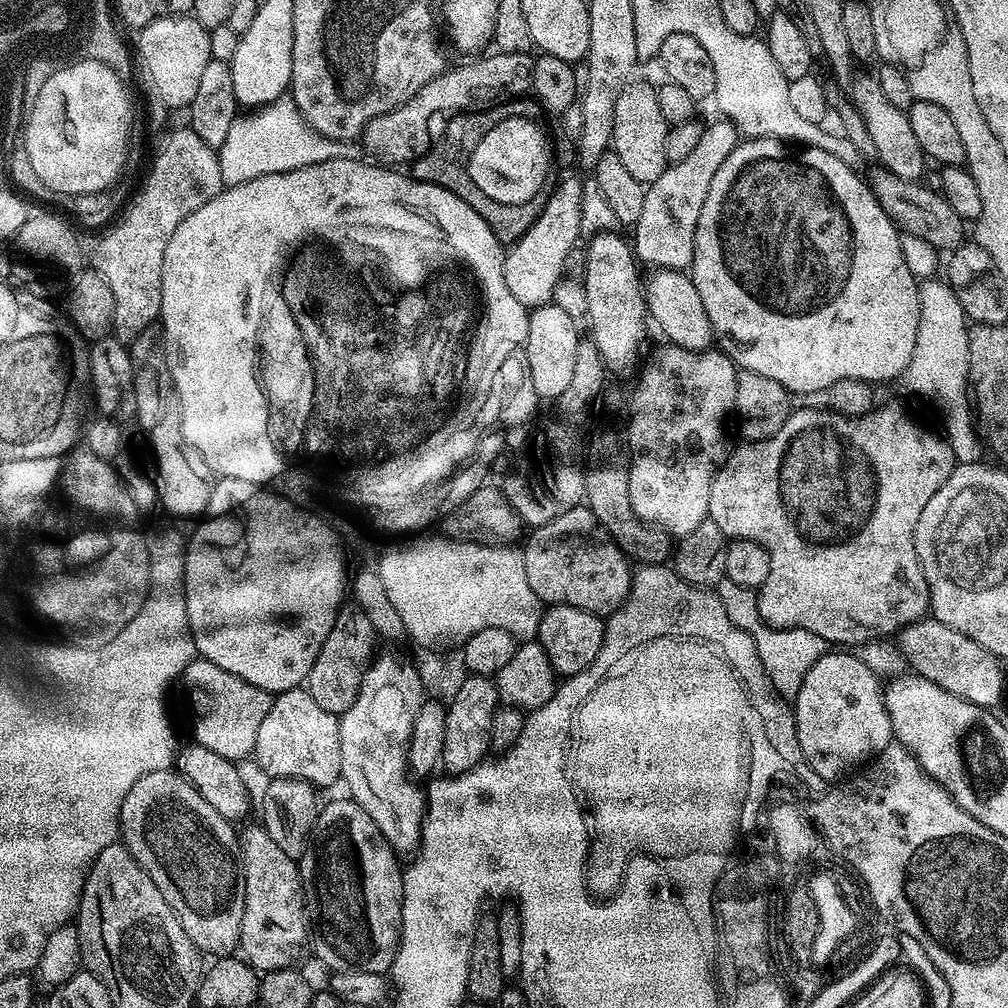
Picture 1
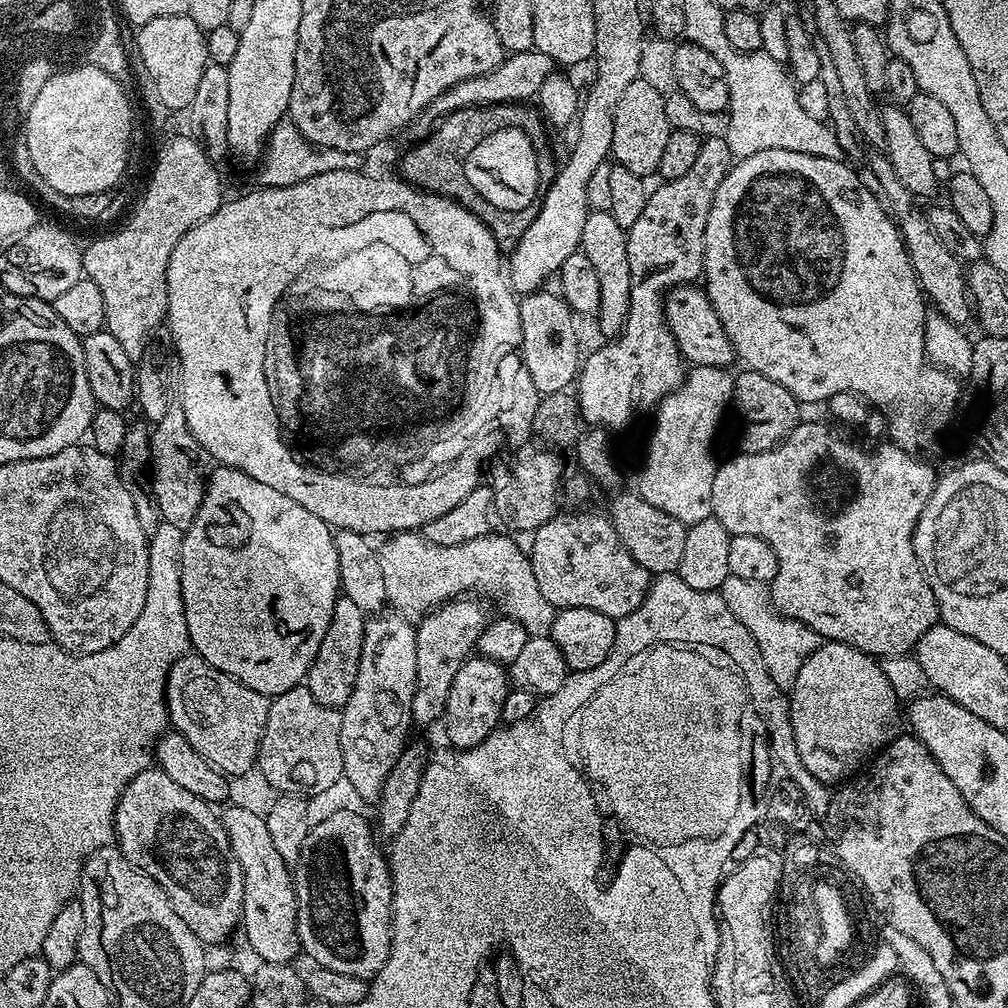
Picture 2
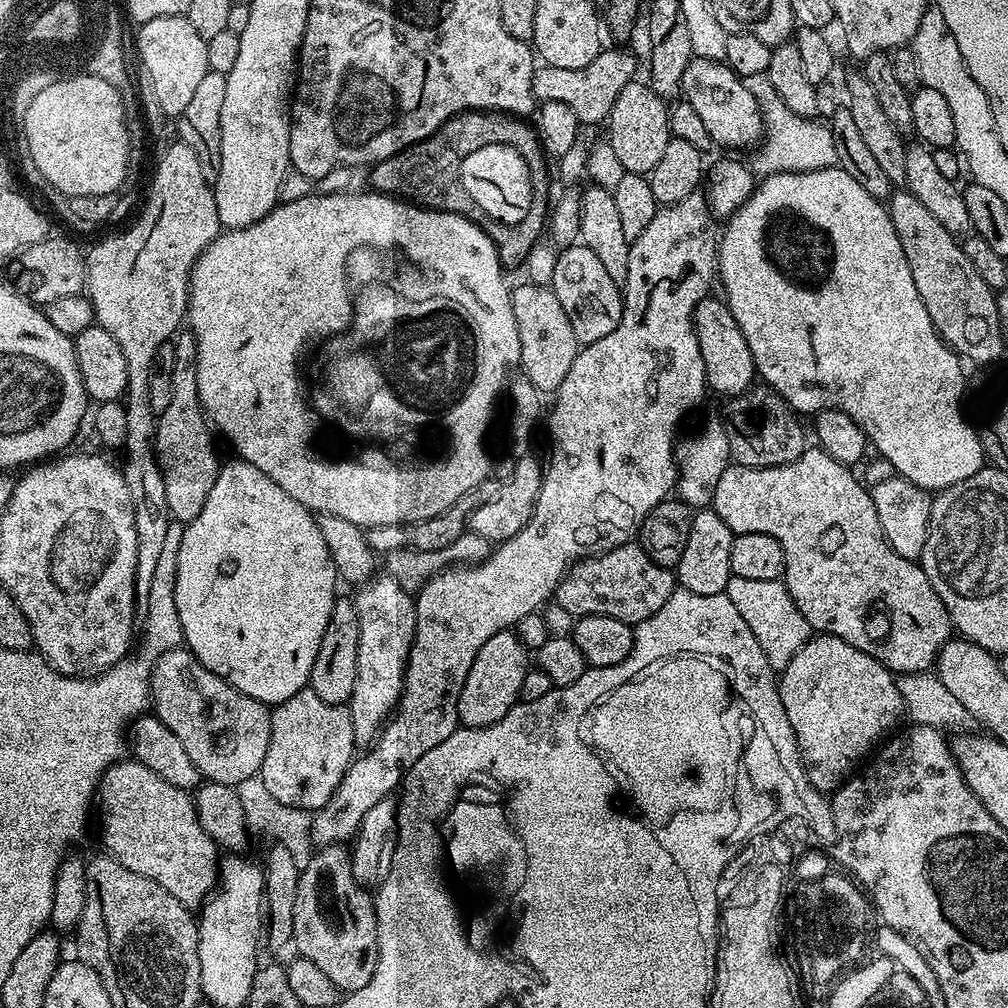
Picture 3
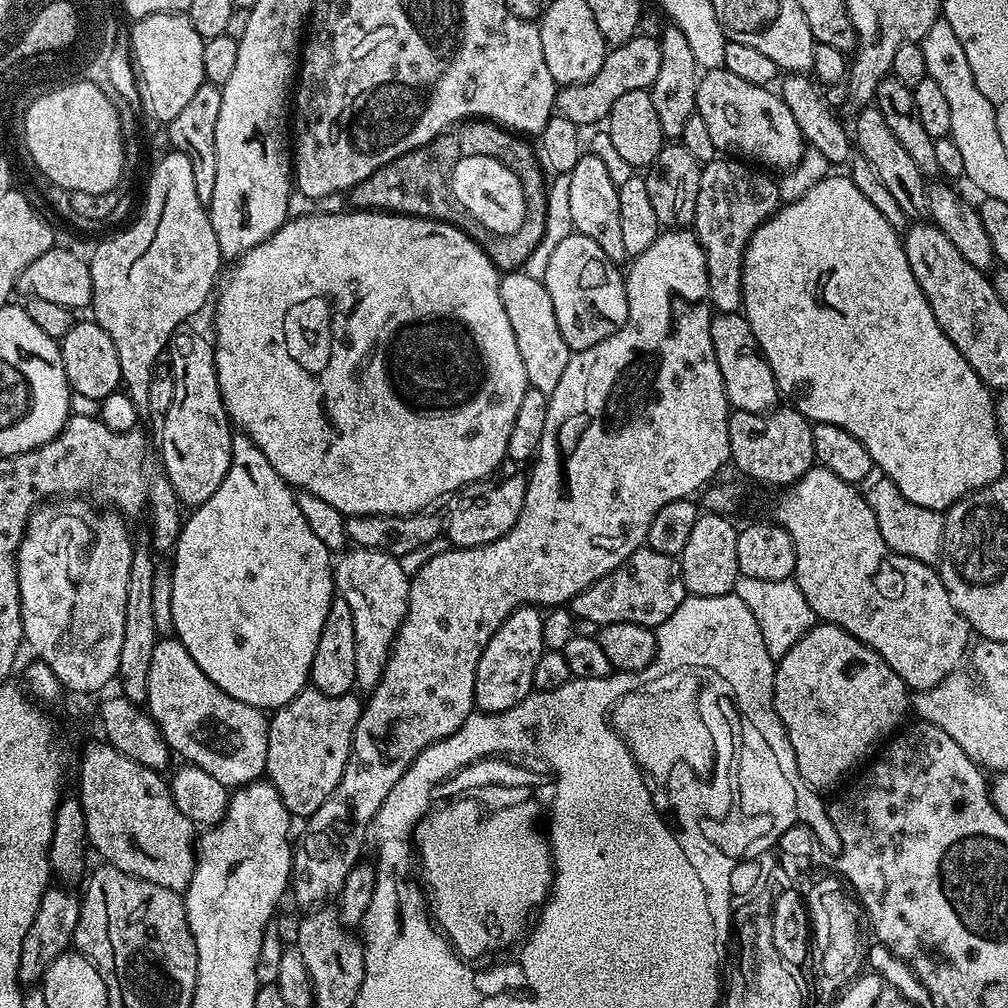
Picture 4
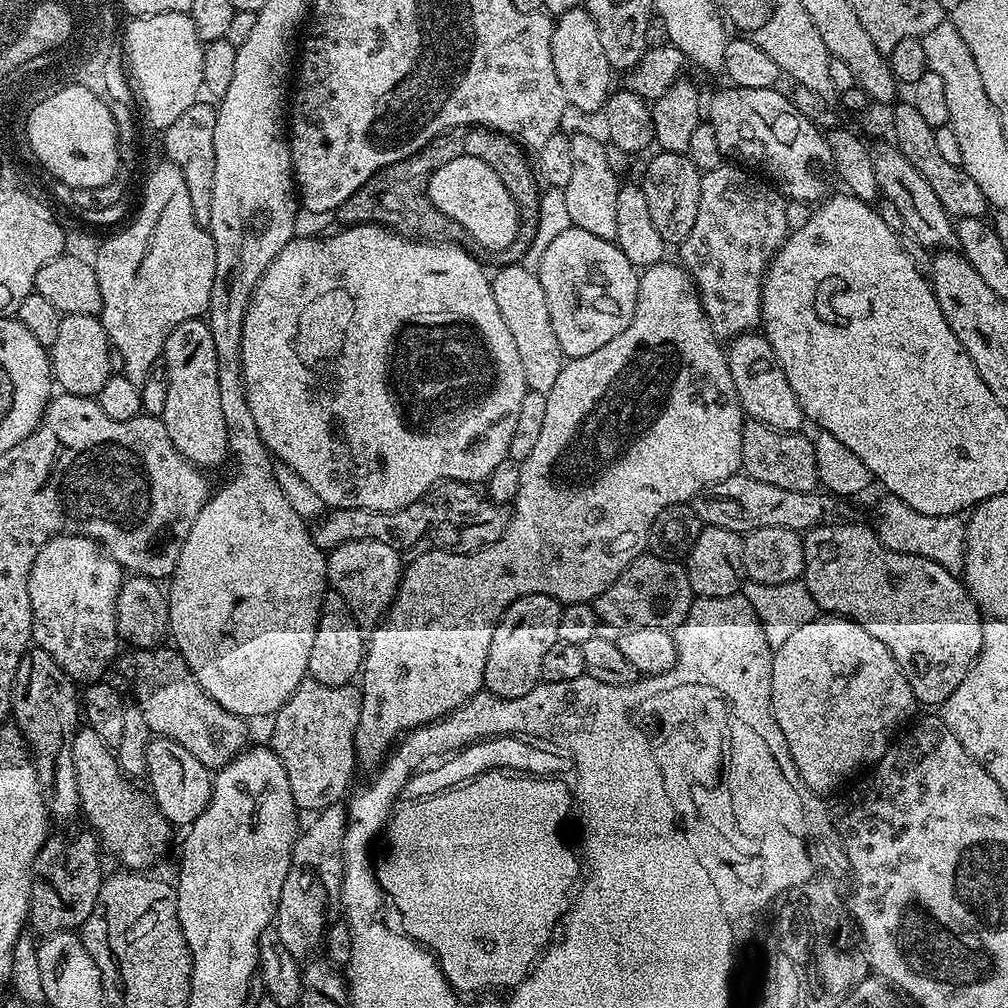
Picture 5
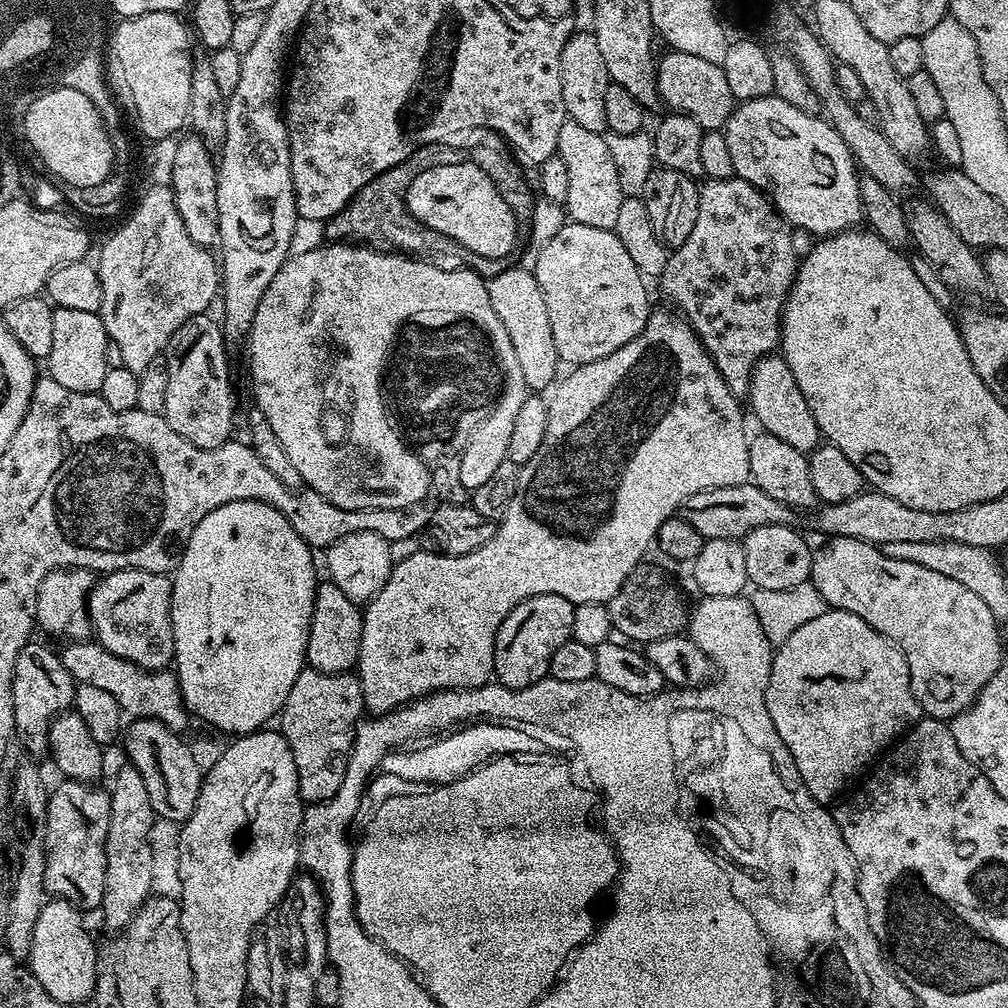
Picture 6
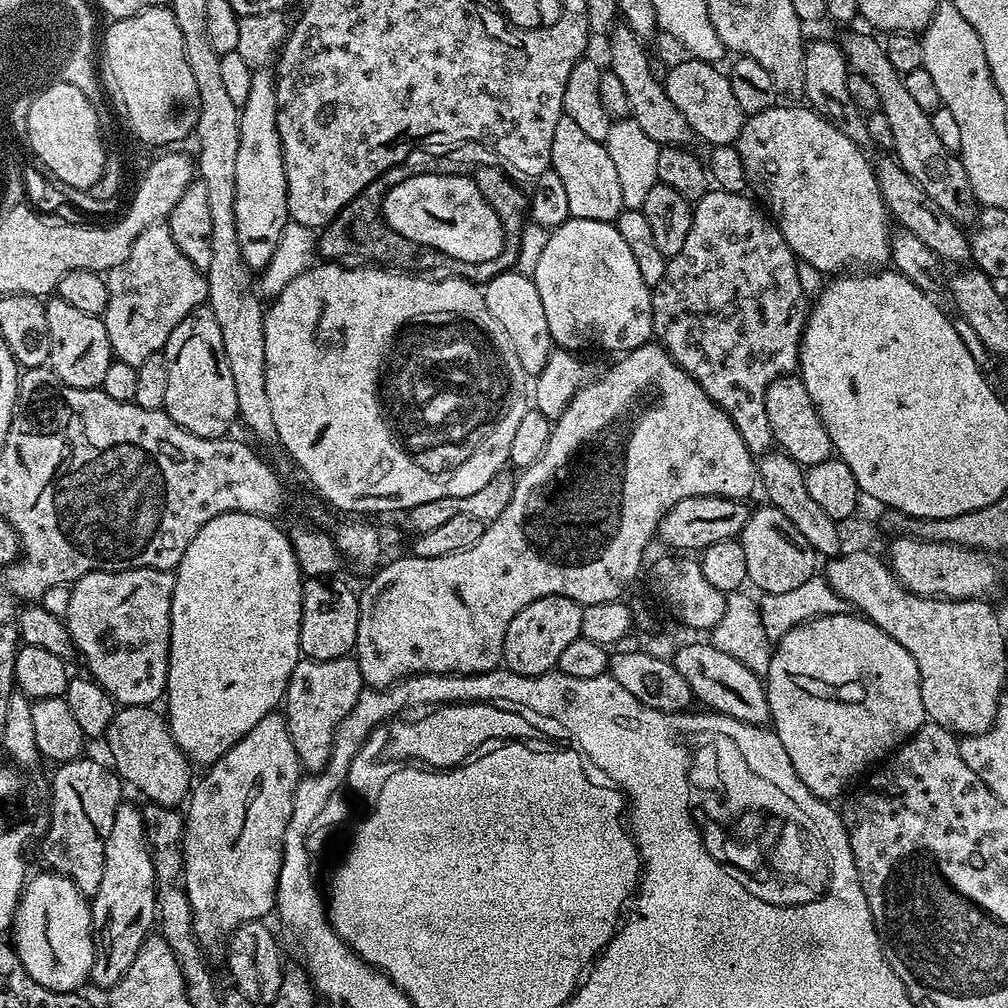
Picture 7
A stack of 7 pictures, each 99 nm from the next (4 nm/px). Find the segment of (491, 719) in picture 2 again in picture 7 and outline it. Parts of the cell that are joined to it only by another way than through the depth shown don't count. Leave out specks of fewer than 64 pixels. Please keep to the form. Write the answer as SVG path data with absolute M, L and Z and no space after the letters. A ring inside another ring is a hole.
M547 596L530 602L506 626L502 664L507 671L519 676L540 676L553 671L558 662L558 654L570 646L570 642L581 639L582 607L565 596Z

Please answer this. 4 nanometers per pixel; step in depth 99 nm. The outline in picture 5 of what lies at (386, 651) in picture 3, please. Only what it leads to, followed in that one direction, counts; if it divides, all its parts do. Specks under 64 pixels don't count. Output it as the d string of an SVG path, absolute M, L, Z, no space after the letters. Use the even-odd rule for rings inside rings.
M373 540L346 542L327 553L329 585L338 594L342 594L346 606L350 606L361 628L375 628L384 619L392 600L396 597L402 575L400 556L401 553L386 546L386 542Z

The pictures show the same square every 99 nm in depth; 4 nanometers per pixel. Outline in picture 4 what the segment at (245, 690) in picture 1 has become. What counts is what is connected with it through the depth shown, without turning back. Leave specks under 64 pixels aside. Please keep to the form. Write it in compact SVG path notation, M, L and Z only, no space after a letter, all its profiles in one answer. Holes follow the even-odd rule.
M175 638L157 639L154 655L150 661L150 686L148 687L148 703L146 711L160 728L169 749L180 756L185 756L187 763L216 778L229 790L235 790L251 784L265 775L266 746L268 745L269 717L263 711L246 702L238 702L238 698L230 698L226 690L214 686L206 674L202 674L202 666L190 658L190 650L182 646Z

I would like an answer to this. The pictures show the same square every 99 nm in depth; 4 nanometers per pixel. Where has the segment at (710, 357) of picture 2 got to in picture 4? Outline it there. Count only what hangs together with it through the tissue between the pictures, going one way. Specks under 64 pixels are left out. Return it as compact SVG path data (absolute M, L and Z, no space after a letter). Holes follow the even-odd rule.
M716 312L710 322L710 342L714 342L714 358L722 370L722 382L729 405L738 412L770 412L777 407L776 379L760 353L754 330L740 312Z

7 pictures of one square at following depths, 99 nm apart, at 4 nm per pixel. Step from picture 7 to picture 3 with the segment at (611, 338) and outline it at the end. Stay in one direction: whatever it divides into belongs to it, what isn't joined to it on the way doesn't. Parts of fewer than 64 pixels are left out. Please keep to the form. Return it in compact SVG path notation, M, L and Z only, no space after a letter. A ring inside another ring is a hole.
M582 242L565 247L557 255L550 287L558 302L562 302L562 310L566 310L566 318L570 318L574 338L581 345L593 344L598 342L598 338L606 338L606 334L616 329L624 313L621 285L610 278L598 254L594 254L594 250Z

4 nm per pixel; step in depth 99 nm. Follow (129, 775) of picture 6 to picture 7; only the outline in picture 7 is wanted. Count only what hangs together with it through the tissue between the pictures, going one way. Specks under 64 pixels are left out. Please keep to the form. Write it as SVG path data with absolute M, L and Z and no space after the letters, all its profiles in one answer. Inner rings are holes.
M122 802L116 808L110 838L106 838L102 883L90 900L92 930L98 934L98 959L92 965L90 980L101 990L112 988L123 976L143 941L144 927L157 919L157 887L156 865L152 863L143 811Z

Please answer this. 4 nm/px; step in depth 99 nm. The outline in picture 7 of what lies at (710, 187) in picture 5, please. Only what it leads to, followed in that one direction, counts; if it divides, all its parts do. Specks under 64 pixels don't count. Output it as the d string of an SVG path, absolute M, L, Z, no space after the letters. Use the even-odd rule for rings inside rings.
M709 190L701 200L695 201L690 222L690 234L686 234L686 243L682 250L674 254L664 265L662 282L652 288L652 330L655 339L663 344L665 352L706 390L708 397L738 426L738 434L742 434L742 442L754 454L763 454L773 447L772 427L766 418L766 390L770 382L777 376L787 376L797 371L800 363L800 333L802 316L796 313L800 304L800 272L796 255L790 250L786 238L782 238L780 227L775 219L751 195L744 192L722 192Z

